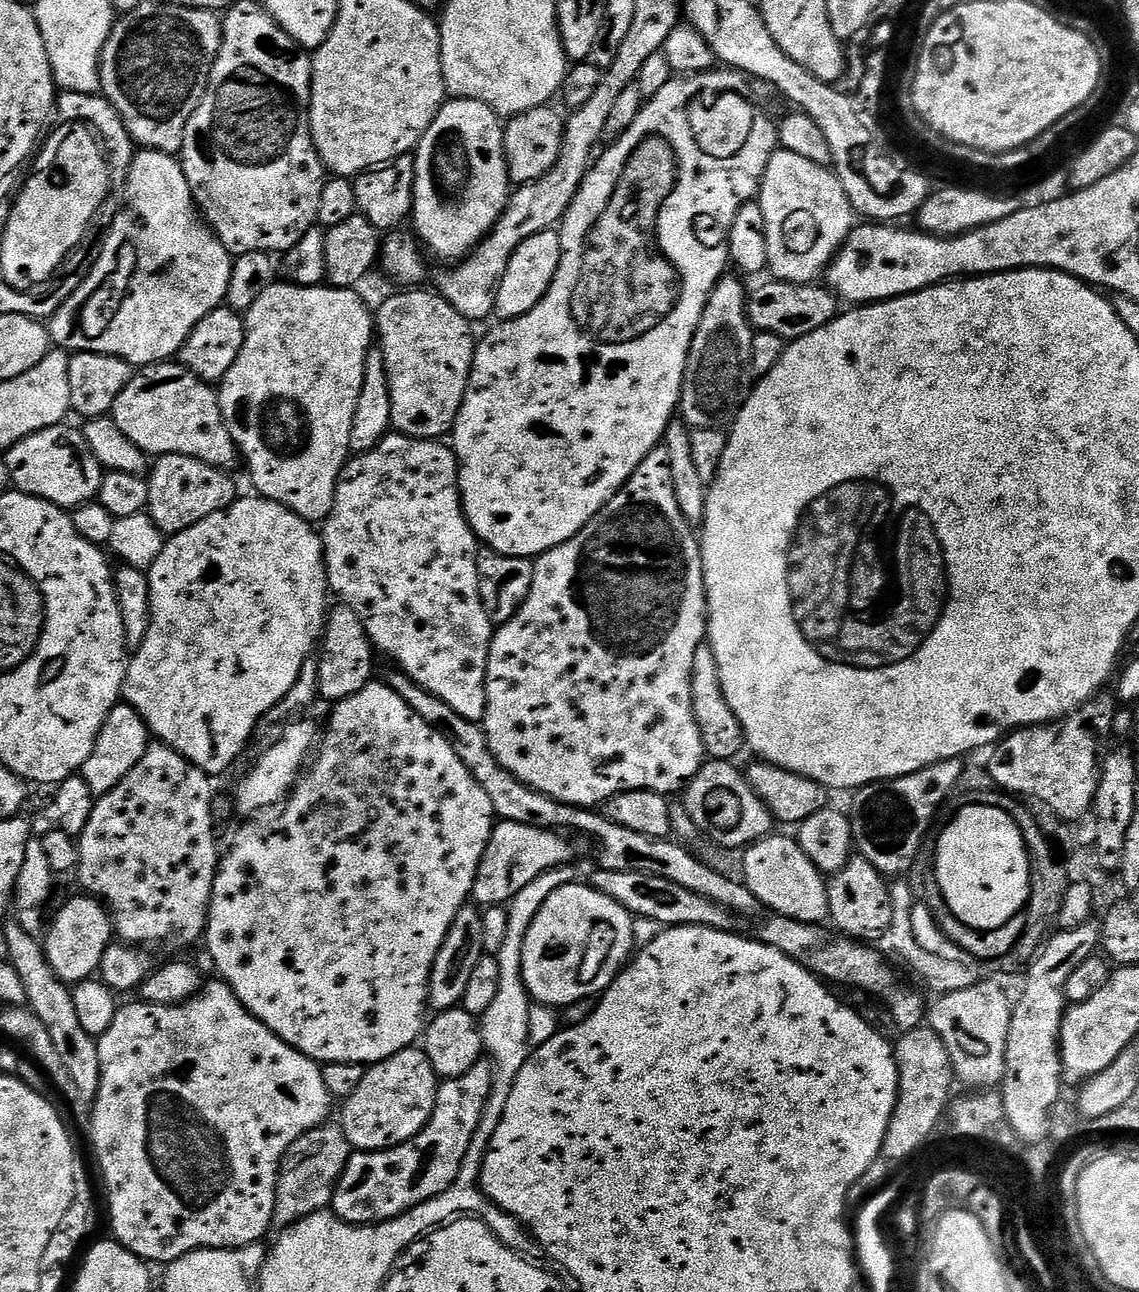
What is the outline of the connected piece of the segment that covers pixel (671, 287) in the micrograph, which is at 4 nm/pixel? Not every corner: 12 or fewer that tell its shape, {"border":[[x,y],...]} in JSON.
{"border":[[671,78],[474,354],[471,535],[565,544],[661,447],[778,128]]}

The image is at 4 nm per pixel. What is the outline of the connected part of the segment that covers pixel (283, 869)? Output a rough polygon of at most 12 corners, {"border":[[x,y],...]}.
{"border":[[387,682],[223,853],[219,979],[321,1065],[426,1027],[497,815]]}

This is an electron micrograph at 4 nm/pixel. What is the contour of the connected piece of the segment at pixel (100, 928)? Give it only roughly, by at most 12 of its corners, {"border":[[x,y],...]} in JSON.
{"border":[[91,894],[65,902],[47,929],[56,977],[99,969],[114,921]]}

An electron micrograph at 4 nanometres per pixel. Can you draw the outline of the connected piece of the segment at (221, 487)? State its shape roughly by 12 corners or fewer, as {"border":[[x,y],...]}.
{"border":[[162,456],[147,515],[165,537],[238,499],[223,468]]}

